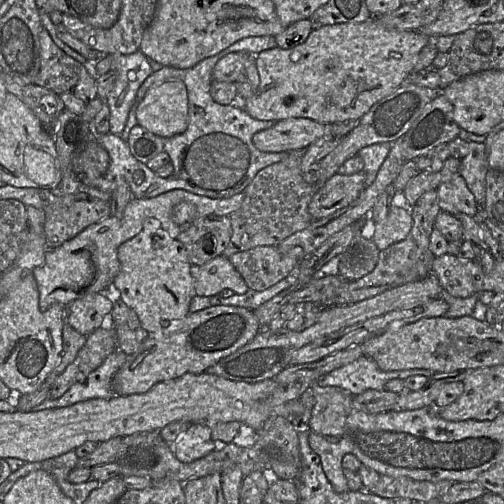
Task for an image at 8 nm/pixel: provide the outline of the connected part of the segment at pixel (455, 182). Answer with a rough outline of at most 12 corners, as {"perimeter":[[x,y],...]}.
{"perimeter":[[457,173],[436,189],[440,211],[475,216],[477,203]]}

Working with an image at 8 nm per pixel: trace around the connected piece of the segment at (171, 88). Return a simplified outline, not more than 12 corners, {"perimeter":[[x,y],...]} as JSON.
{"perimeter":[[183,81],[148,89],[137,124],[168,139],[188,126]]}

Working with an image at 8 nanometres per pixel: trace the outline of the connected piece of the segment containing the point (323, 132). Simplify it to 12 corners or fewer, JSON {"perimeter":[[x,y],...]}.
{"perimeter":[[288,118],[255,133],[263,152],[304,150],[342,139],[357,122]]}

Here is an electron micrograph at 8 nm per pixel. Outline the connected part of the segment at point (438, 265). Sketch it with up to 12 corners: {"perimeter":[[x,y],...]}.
{"perimeter":[[434,258],[432,273],[444,291],[467,298],[485,275],[474,259]]}

